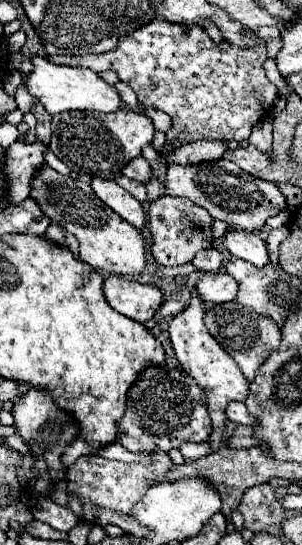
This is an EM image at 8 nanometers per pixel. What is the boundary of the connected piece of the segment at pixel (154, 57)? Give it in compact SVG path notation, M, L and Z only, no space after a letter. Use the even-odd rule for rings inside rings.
M155 18L151 24L135 30L127 38L119 42L119 46L111 52L97 54L97 56L47 56L53 64L63 66L79 66L89 68L93 72L113 70L119 74L119 78L129 84L135 94L139 96L139 102L157 110L163 110L171 116L173 128L167 132L171 140L245 140L249 138L253 126L267 118L267 114L273 108L273 102L277 98L277 88L267 80L263 64L267 60L265 56L265 44L261 42L255 48L237 48L229 42L221 42L219 46L213 44L213 40L207 36L203 28L187 28L181 24L171 24L163 18Z

